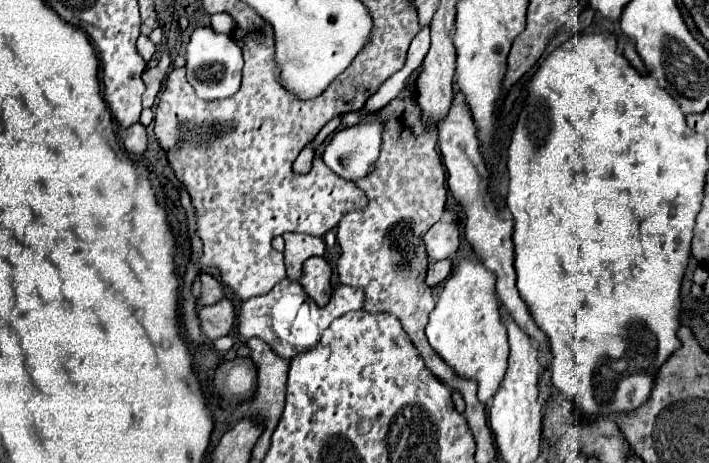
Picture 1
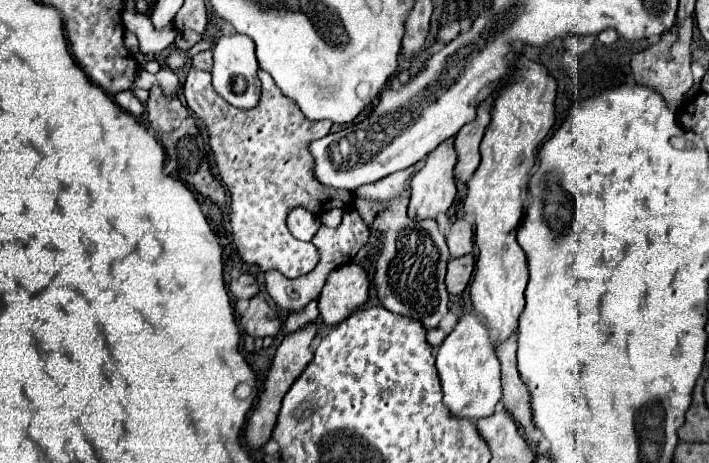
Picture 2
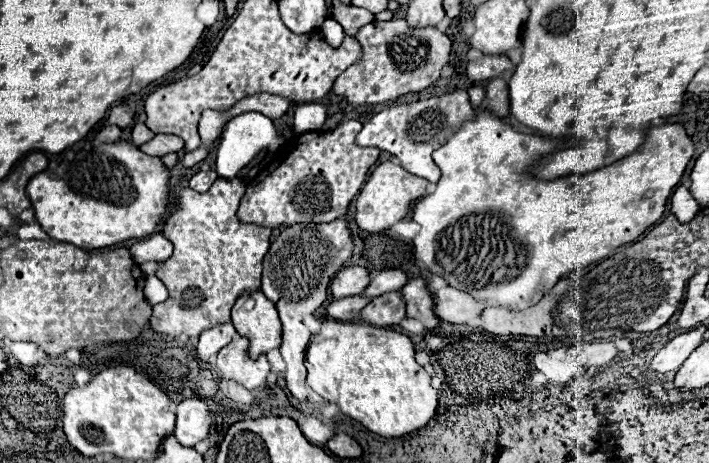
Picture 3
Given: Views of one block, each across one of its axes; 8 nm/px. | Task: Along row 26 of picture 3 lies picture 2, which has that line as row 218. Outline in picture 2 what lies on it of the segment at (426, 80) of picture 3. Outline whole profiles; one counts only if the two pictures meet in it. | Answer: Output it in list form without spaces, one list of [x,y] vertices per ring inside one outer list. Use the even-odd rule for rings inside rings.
[[[410,184],[404,186],[400,196],[386,202],[356,198],[354,208],[360,212],[362,220],[372,232],[384,236],[382,254],[378,256],[376,272],[372,276],[372,284],[382,306],[390,312],[418,318],[424,328],[436,328],[448,312],[448,292],[444,278],[450,250],[436,220],[412,220],[408,216],[408,200]]]

